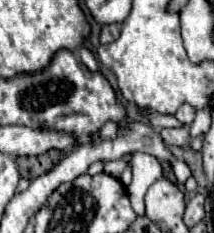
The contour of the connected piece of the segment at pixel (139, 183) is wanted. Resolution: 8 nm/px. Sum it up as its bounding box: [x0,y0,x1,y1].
[126,153,163,216]

